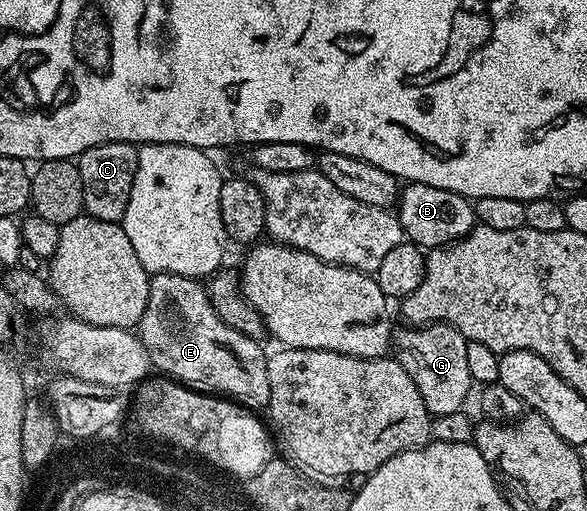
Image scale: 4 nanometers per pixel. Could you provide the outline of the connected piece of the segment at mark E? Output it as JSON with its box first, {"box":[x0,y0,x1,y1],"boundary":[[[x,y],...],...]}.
{"box":[138,273,270,411],"boundary":[[[154,273],[150,280],[154,282],[154,291],[148,291],[146,311],[142,311],[138,326],[138,336],[142,347],[146,347],[149,362],[155,368],[157,365],[161,374],[183,382],[189,389],[229,398],[251,411],[263,410],[270,399],[270,375],[268,357],[260,350],[261,342],[238,331],[226,331],[214,315],[206,315],[206,325],[200,327],[196,321],[198,297],[194,295],[192,299],[194,307],[182,307],[182,291],[186,285],[182,283],[182,275]]]}

